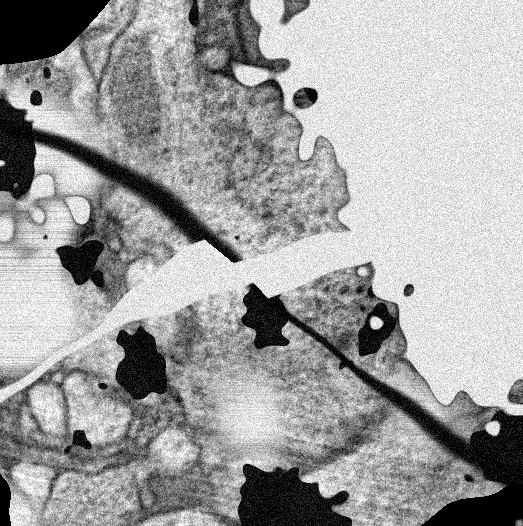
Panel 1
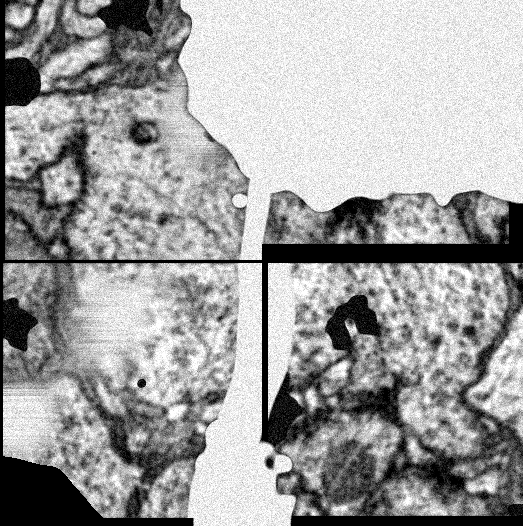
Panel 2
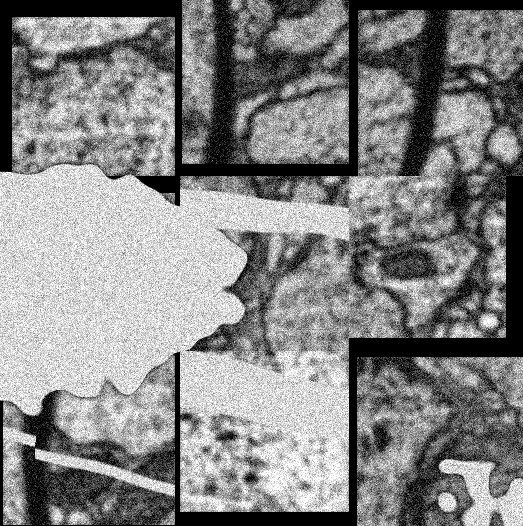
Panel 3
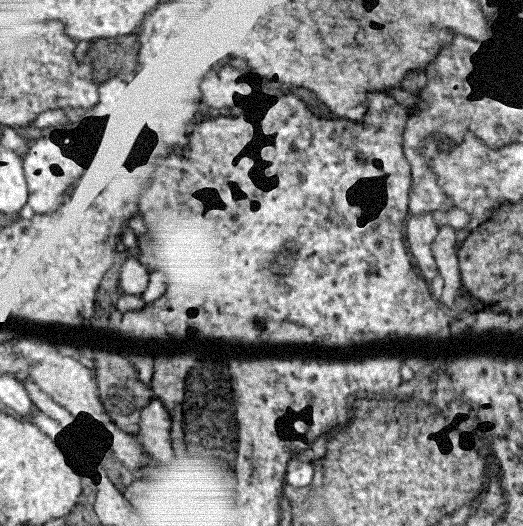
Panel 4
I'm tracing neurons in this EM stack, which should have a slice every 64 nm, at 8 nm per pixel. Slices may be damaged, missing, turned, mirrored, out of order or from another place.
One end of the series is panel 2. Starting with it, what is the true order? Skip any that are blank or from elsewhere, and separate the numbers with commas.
2, 3, 1, 4

